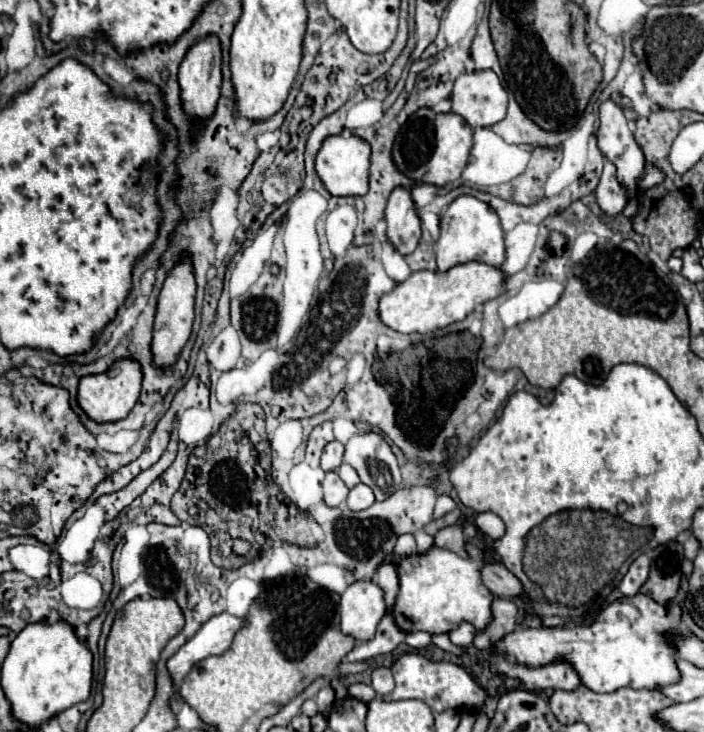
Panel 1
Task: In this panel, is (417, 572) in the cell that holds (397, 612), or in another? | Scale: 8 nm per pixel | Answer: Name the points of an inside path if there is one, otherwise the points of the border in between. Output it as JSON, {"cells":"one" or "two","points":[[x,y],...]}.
{"cells":"one","points":[[400,608]]}

